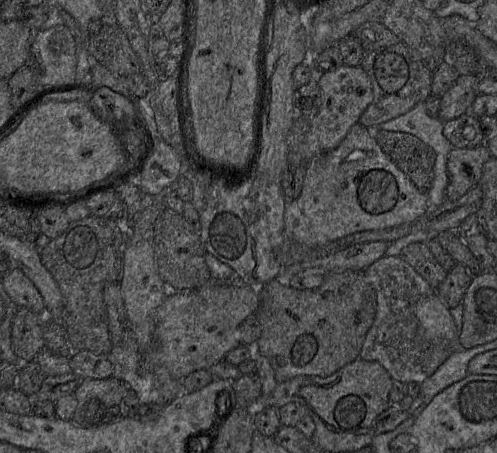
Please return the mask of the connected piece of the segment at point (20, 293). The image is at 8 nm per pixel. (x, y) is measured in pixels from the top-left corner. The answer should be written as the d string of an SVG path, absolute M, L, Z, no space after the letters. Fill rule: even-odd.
M12 267L1 281L6 293L18 307L25 307L45 316L43 297L20 268Z

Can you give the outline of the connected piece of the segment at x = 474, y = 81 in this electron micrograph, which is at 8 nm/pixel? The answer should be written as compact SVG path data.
M462 75L440 99L438 118L447 122L469 113L478 91L479 77Z

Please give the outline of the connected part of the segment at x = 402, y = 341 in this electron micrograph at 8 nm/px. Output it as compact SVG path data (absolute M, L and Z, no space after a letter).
M384 256L363 271L366 282L376 295L377 309L374 322L362 345L359 358L376 361L390 374L393 380L403 383L422 383L445 362L454 351L429 342L422 334L415 314L417 303L436 293L400 256Z

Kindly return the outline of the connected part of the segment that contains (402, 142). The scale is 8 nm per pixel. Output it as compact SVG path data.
M367 129L390 160L420 192L427 194L434 180L434 150L408 133Z

